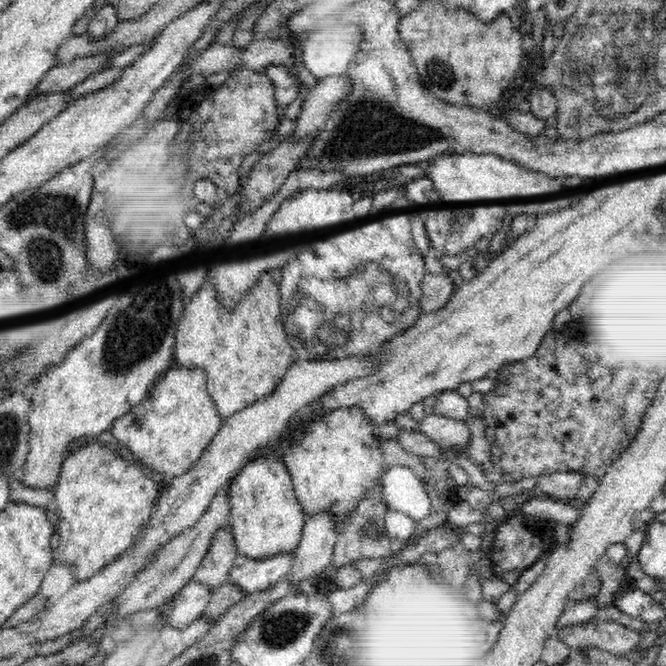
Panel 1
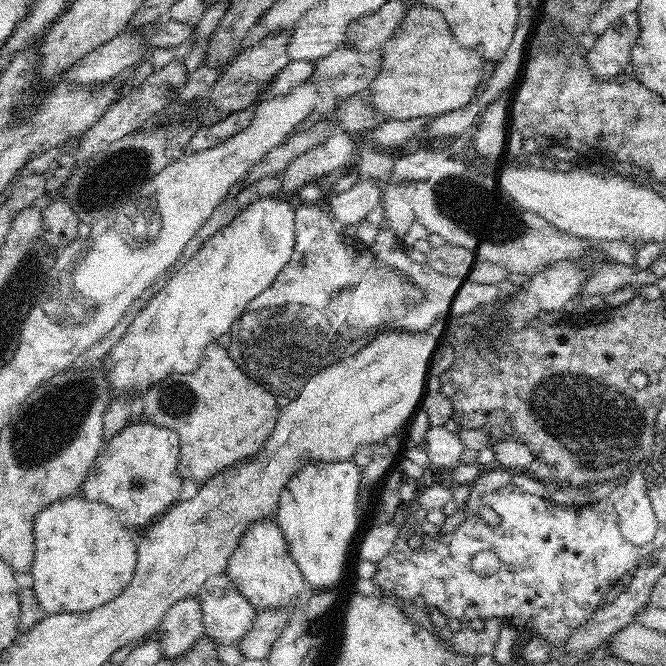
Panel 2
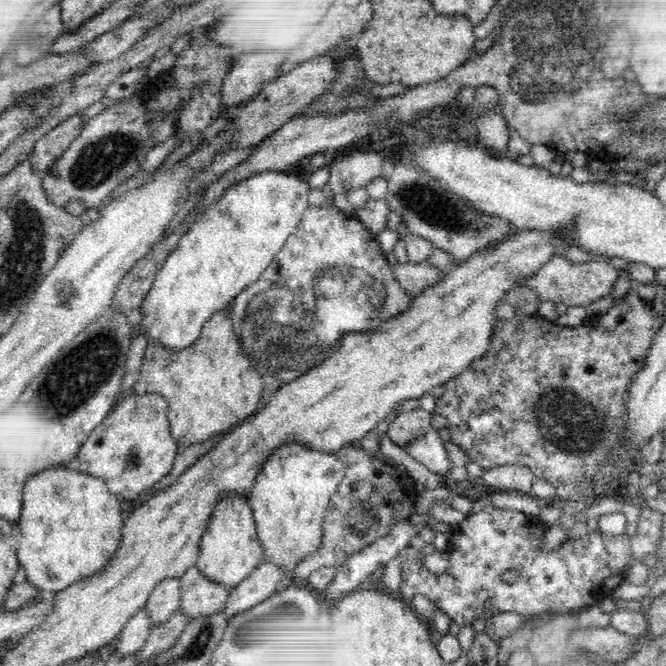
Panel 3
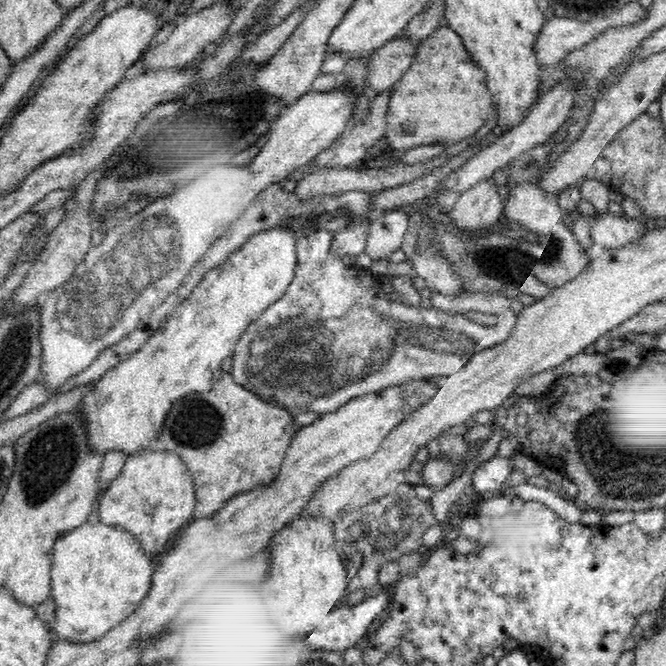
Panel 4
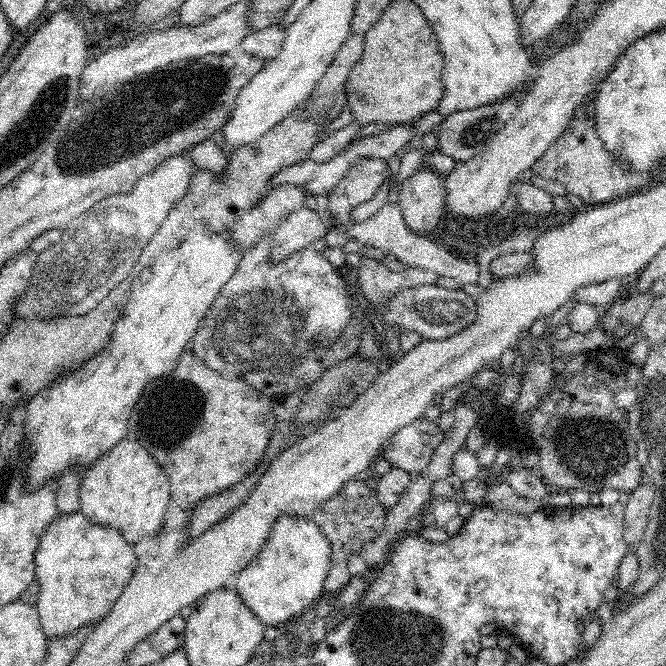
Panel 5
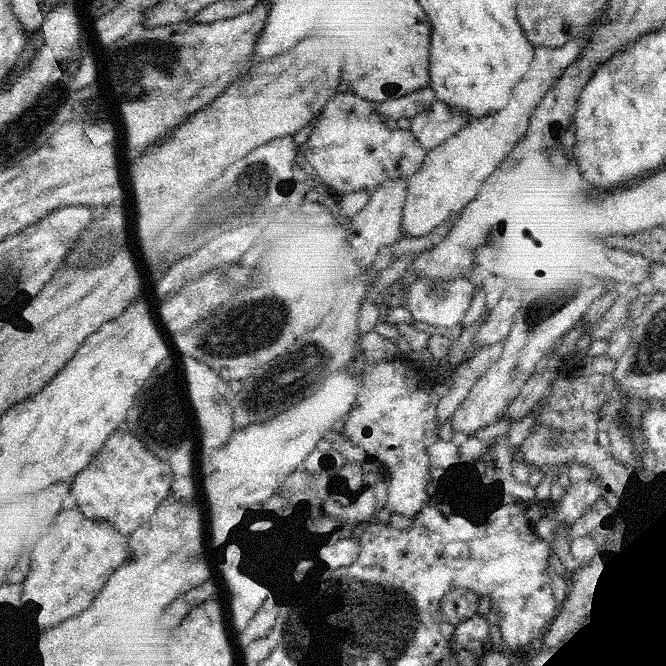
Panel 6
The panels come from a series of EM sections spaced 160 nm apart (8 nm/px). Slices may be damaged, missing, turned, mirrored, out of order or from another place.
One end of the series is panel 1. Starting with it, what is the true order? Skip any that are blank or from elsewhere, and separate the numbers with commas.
1, 3, 2, 4, 5, 6

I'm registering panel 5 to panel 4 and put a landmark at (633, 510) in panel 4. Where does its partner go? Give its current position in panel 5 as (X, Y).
(589, 490)

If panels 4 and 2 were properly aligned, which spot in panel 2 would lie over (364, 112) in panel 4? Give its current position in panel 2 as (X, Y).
(357, 97)

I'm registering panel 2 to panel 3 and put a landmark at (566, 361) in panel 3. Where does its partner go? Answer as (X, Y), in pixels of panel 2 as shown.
(561, 345)

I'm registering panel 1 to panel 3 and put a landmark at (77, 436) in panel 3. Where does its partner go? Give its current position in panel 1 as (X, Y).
(121, 429)

